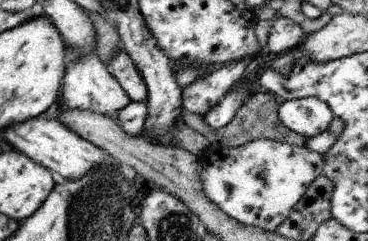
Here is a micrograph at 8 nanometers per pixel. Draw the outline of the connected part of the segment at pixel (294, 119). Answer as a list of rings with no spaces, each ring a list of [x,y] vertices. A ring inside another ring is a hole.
[[[312,96],[282,101],[278,113],[283,125],[307,139],[330,130],[335,117],[327,103]]]

